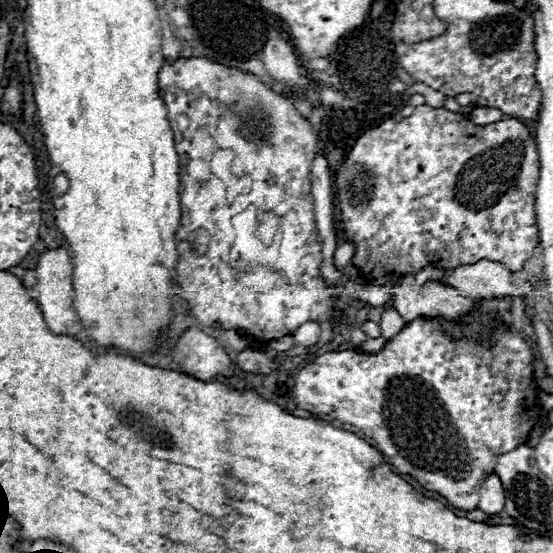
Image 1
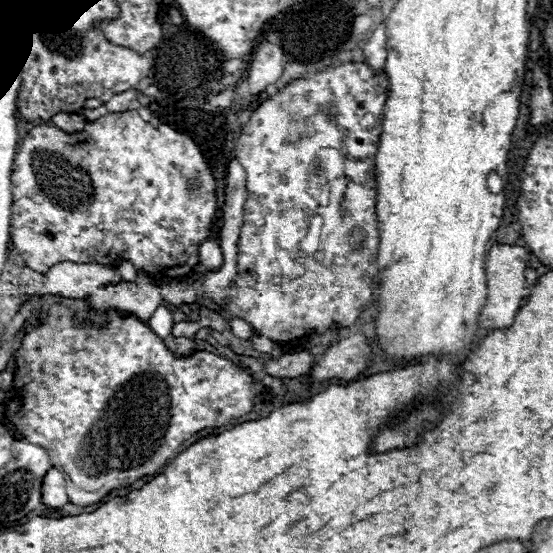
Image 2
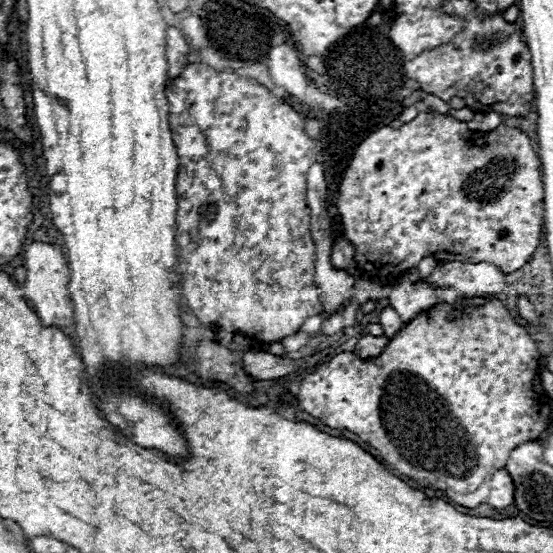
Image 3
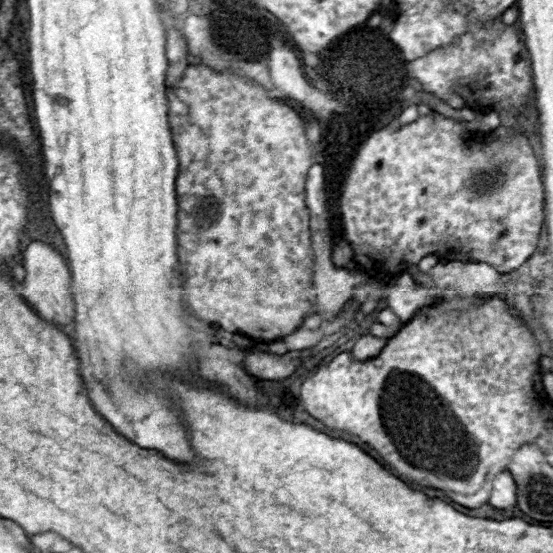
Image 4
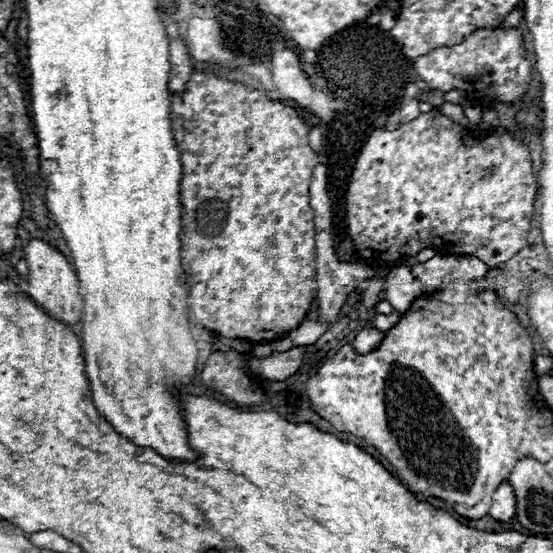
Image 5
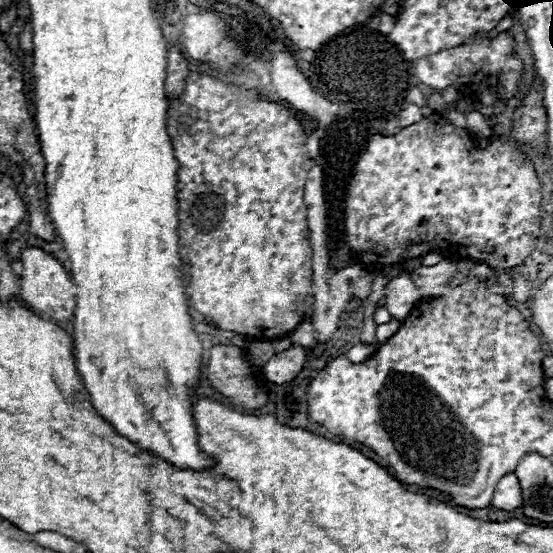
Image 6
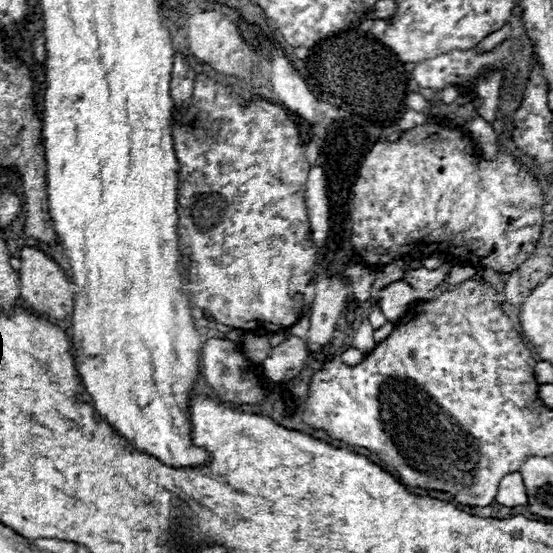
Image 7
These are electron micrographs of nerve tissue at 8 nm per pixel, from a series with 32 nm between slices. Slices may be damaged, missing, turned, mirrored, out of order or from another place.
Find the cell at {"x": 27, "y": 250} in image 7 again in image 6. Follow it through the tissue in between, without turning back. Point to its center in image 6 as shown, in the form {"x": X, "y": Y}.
{"x": 45, "y": 286}

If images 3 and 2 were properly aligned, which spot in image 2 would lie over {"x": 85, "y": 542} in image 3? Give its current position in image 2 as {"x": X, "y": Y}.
{"x": 467, "y": 542}

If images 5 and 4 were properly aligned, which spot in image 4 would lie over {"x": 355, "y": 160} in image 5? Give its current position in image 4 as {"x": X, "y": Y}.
{"x": 353, "y": 162}

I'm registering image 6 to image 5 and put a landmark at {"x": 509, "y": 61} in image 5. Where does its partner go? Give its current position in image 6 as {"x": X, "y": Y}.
{"x": 504, "y": 62}

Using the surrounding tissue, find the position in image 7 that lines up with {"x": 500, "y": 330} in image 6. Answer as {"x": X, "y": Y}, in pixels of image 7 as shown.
{"x": 490, "y": 336}

